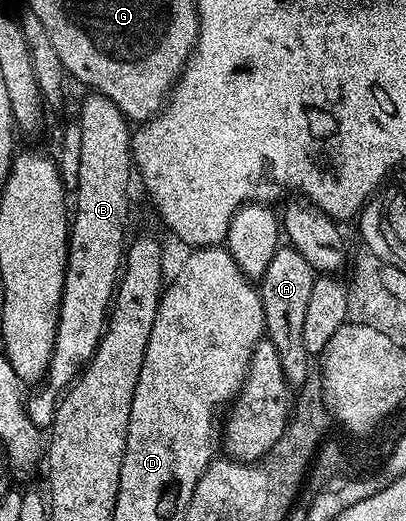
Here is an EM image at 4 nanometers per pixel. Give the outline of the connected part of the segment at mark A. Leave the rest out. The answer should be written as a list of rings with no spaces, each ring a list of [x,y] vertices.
[[[284,244],[274,252],[274,258],[258,280],[264,313],[264,333],[267,341],[274,344],[278,360],[282,360],[282,372],[292,388],[303,386],[310,377],[310,355],[306,344],[302,344],[302,327],[306,320],[306,308],[310,304],[310,292],[317,277],[317,271],[313,270],[310,264],[306,264],[306,256],[302,256],[302,252],[298,252],[292,245]]]

